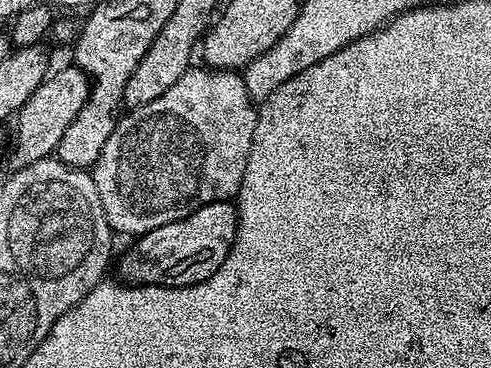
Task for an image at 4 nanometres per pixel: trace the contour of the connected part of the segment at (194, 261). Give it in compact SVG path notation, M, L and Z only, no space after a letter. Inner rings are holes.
M212 200L207 206L187 214L187 218L167 222L167 226L136 237L121 256L120 279L130 284L162 284L168 288L200 286L225 267L236 233L236 203Z

